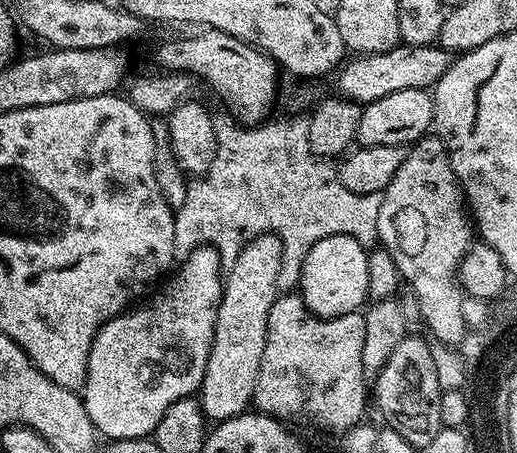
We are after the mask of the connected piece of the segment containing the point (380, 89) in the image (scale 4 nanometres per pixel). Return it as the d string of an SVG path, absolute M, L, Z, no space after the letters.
M399 45L388 49L388 53L372 53L350 57L337 72L337 90L355 103L368 104L388 97L388 93L400 93L400 89L433 89L448 73L452 62L451 52L437 45Z

